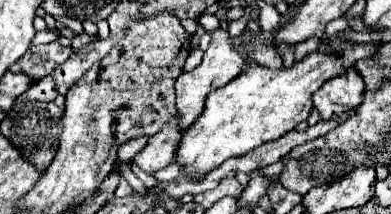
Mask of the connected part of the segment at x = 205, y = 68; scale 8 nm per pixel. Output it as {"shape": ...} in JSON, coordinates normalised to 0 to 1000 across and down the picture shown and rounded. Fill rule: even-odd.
{"shape":[[[550,140],[545,150],[545,187],[535,206],[535,224],[519,252],[514,299],[488,327],[488,336],[468,336],[453,383],[448,383],[448,439],[453,439],[453,542],[458,542],[458,607],[473,617],[504,551],[509,533],[519,533],[519,495],[524,495],[524,458],[540,421],[555,421],[565,402],[575,402],[586,374],[596,374],[601,355],[611,355],[621,336],[621,262],[591,224],[591,178],[575,140]]]}

